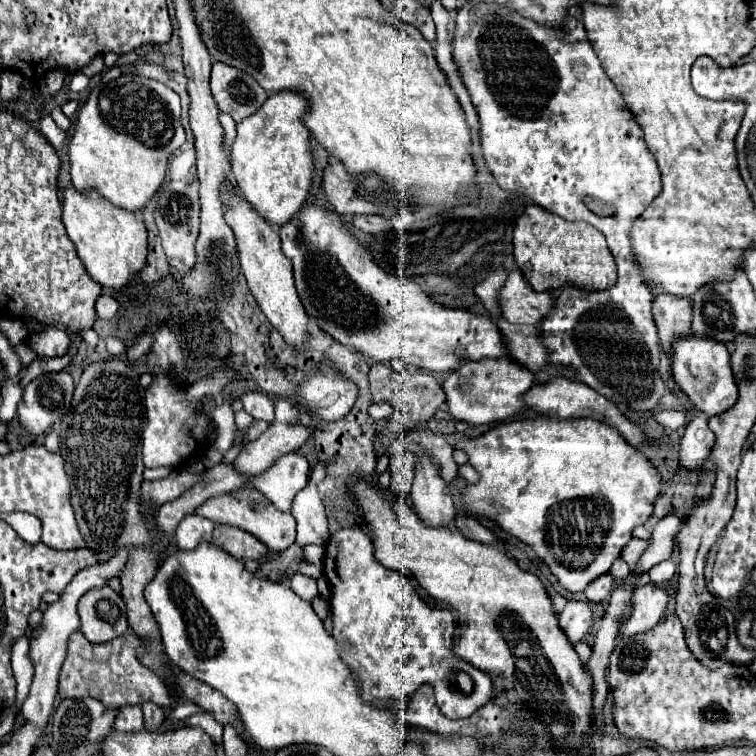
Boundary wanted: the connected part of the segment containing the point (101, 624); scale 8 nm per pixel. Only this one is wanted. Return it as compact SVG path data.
M109 586L85 594L79 606L81 632L93 644L109 642L129 632L127 606L123 598Z

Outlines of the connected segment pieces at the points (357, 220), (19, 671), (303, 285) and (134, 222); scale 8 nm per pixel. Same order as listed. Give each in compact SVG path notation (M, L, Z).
M373 214L373 216L353 216L351 224L353 224L355 228L359 228L359 230L367 232L367 234L385 232L385 230L389 230L389 228L391 228L389 220L385 220L383 216L377 216L377 214Z
M21 636L13 644L11 664L17 680L17 708L19 708L29 690L29 638L27 636Z
M309 198L307 204L295 214L295 218L281 226L279 234L283 242L283 254L293 264L297 294L307 316L311 316L331 338L349 346L351 350L365 354L373 362L389 364L391 360L401 358L405 364L419 366L423 372L447 374L465 362L509 356L505 348L505 336L489 316L441 306L427 292L423 292L419 284L395 278L391 274L385 274L385 270L379 270L379 266L369 258L365 246L361 246L353 238L353 234L349 234L349 230L341 224L339 214L335 214L331 208L327 210L325 206Z
M75 188L65 190L63 224L85 270L97 284L105 288L121 292L147 264L149 242L145 224L133 212L121 210L111 202L105 202L105 198L97 198L93 192L81 194Z

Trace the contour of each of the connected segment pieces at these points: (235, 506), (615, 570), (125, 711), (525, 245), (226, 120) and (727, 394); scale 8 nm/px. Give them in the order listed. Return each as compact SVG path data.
M235 490L221 498L213 498L205 504L201 504L197 508L197 514L211 522L235 526L235 528L241 528L241 530L253 534L257 540L261 540L273 552L281 552L295 542L295 518L291 514L283 514L281 510L277 510L257 490Z
M623 556L615 558L615 562L613 562L613 566L611 566L611 574L613 574L617 580L625 580L627 576L629 576L629 566L627 566L627 562L623 560Z
M139 704L121 706L121 710L117 712L113 728L121 730L121 732L137 732L137 730L141 730L143 728L143 710L141 710L141 706Z
M527 204L523 214L517 218L513 228L513 246L515 262L527 282L531 282L533 290L557 290L565 284L603 290L617 280L615 260L599 230L589 224L567 222L535 204Z
M221 112L219 120L221 120L221 126L225 128L225 144L231 146L233 138L235 138L235 120L229 118L229 114L225 114L225 112Z
M677 336L671 344L671 376L681 392L689 398L691 406L707 416L721 414L737 402L737 386L733 380L727 344L707 336Z

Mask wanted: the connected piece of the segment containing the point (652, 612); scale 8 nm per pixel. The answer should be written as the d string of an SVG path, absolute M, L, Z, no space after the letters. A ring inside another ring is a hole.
M645 584L633 590L633 600L631 600L631 610L629 614L621 620L619 624L619 636L629 638L639 632L653 630L659 620L663 618L663 612L667 610L669 596L661 586L655 584Z

